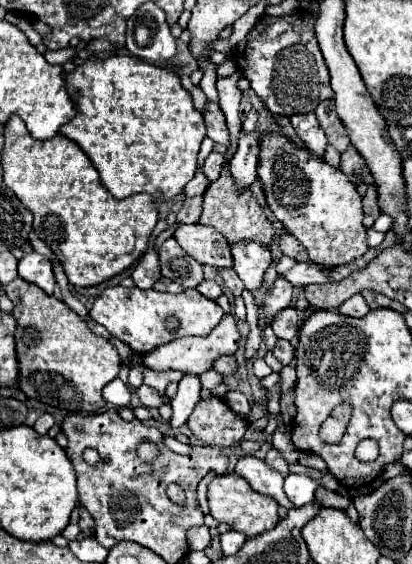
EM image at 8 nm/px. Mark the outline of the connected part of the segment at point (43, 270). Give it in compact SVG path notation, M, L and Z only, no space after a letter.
M28 253L18 261L18 277L28 283L38 285L48 295L52 295L52 289L56 285L54 275L52 275L52 263L48 257L40 253Z

